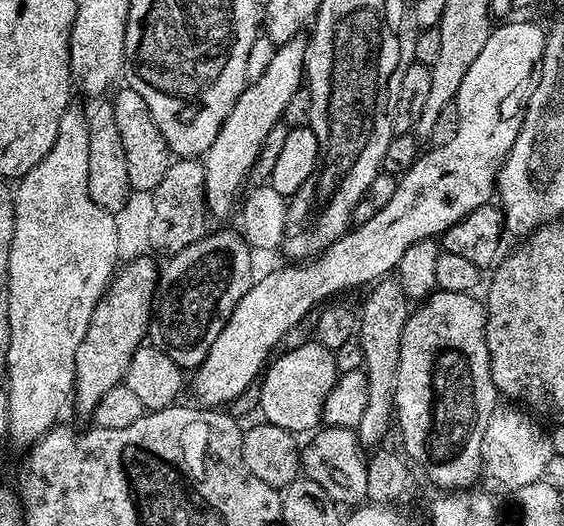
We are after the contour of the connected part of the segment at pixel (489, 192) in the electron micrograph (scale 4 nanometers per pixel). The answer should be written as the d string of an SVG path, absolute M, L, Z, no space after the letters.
M518 20L515 24L502 24L499 28L497 25L491 31L488 42L484 42L484 50L480 50L476 62L472 62L468 74L464 74L464 82L460 82L456 101L456 138L439 148L431 147L427 156L426 153L419 155L417 162L400 177L396 194L392 194L392 198L388 198L385 206L378 209L376 214L372 214L372 219L364 222L364 226L351 227L313 260L287 263L287 268L278 268L267 276L259 275L251 283L244 298L240 298L236 310L232 310L232 318L228 318L224 330L220 330L220 338L212 342L212 350L208 350L204 362L199 364L193 373L194 384L202 395L201 403L205 407L218 408L229 405L242 391L253 385L267 367L280 338L296 325L304 314L334 298L329 296L334 296L345 288L358 288L361 284L370 286L389 277L397 269L400 258L404 250L408 250L408 246L421 240L441 237L446 229L460 222L460 218L476 210L476 206L491 203L496 192L498 172L506 161L506 155L512 150L512 142L516 142L516 134L520 134L526 107L538 85L538 73L542 66L545 45L546 32L534 24L525 24L524 21Z

